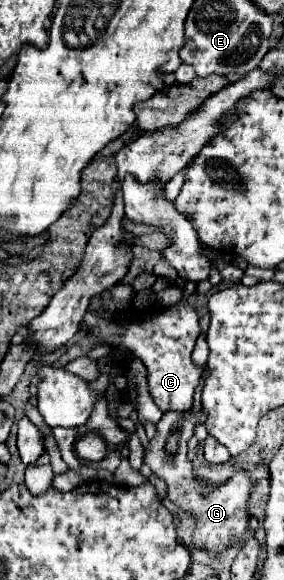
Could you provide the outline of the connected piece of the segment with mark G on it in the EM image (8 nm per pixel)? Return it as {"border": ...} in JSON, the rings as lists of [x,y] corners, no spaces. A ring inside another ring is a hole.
{"border":[[[200,410],[198,414],[188,412],[166,412],[162,420],[156,424],[156,436],[150,440],[150,450],[144,454],[144,462],[152,468],[168,484],[168,498],[176,506],[188,510],[196,518],[194,542],[198,548],[206,548],[212,554],[218,554],[228,548],[230,542],[244,536],[248,528],[248,496],[252,490],[252,480],[246,470],[240,470],[230,478],[230,482],[214,488],[198,478],[192,476],[192,462],[186,458],[188,440],[194,436],[194,428],[204,424],[206,412]]]}

